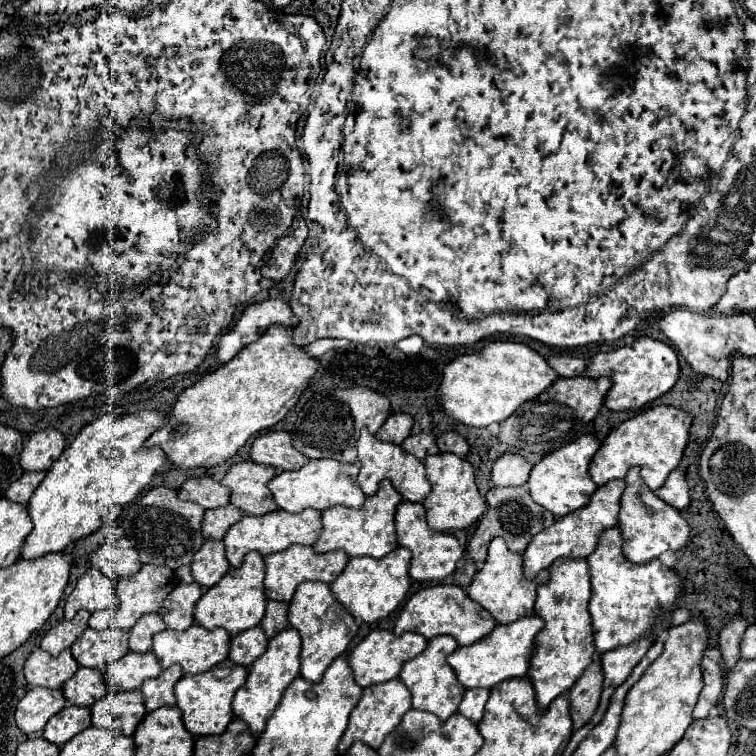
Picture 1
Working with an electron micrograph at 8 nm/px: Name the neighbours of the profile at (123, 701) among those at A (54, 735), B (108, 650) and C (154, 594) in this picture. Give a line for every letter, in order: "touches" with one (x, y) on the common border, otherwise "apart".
A: touches (91, 715)
B: apart
C: apart

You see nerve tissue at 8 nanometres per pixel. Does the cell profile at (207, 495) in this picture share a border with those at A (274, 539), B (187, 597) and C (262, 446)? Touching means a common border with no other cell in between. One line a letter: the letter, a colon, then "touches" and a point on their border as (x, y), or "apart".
A: apart
B: apart
C: apart

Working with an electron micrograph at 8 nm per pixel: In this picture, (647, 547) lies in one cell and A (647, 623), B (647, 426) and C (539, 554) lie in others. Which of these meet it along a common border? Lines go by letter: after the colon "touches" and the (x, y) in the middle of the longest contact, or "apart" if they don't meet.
A: touches (626, 556)
B: touches (641, 477)
C: touches (620, 503)

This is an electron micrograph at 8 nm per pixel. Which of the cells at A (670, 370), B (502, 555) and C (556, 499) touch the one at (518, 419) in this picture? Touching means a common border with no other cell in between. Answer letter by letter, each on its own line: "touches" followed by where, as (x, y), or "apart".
A: touches (604, 376)
B: apart
C: touches (564, 445)

